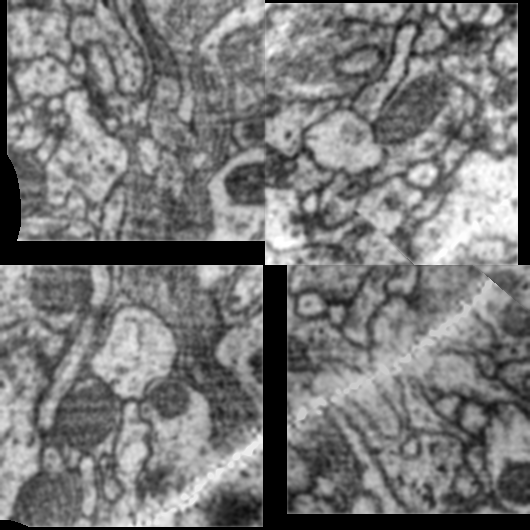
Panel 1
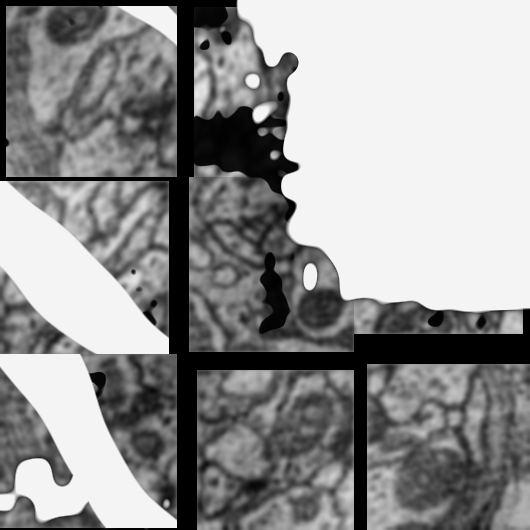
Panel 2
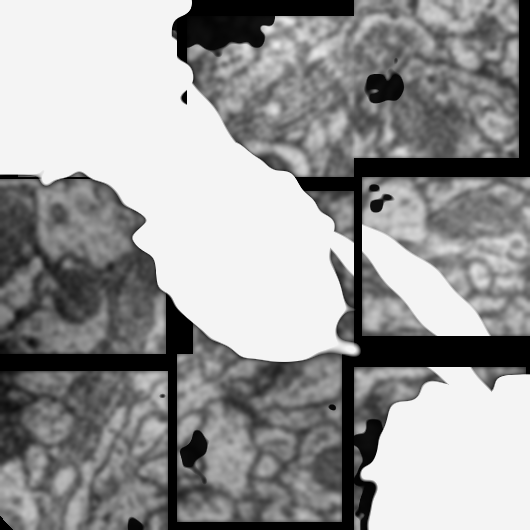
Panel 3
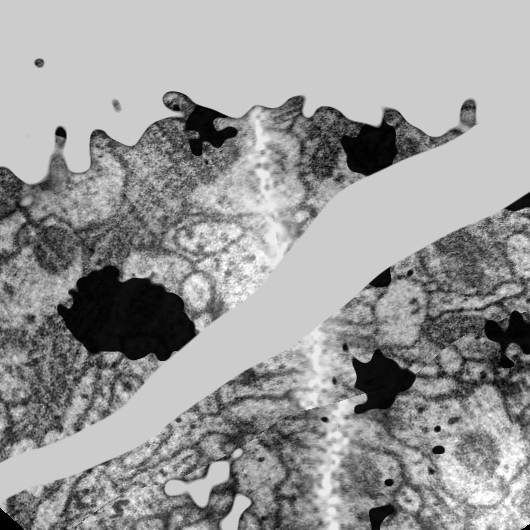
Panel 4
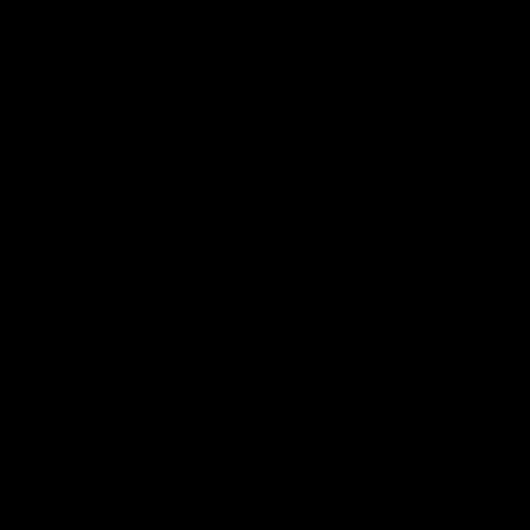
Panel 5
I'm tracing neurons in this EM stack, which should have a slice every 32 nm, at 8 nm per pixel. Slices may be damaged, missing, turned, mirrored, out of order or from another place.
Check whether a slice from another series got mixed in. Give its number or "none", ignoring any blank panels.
none

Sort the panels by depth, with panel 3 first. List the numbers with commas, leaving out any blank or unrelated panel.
3, 4, 1, 2

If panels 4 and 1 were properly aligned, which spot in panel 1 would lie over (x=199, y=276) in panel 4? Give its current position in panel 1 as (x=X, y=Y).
(x=301, y=296)

